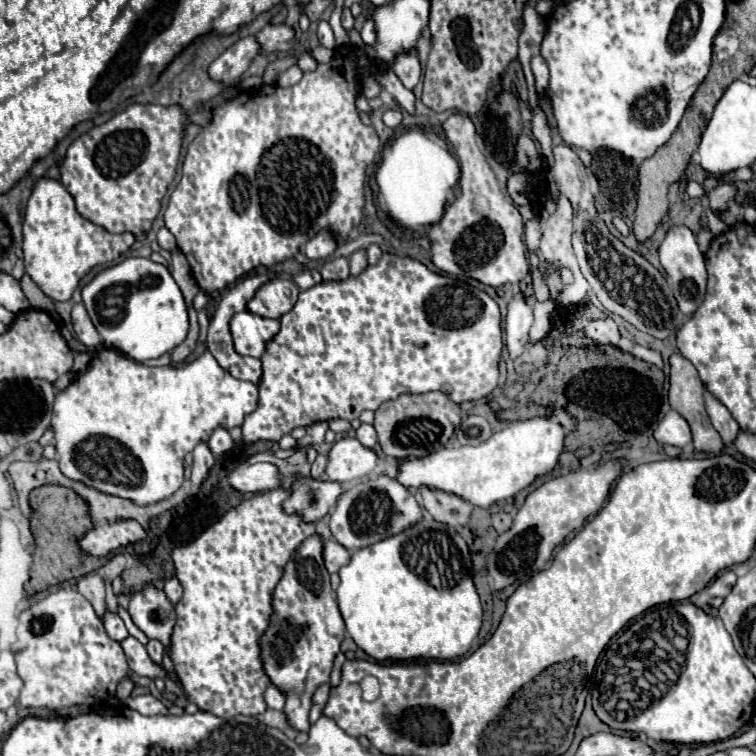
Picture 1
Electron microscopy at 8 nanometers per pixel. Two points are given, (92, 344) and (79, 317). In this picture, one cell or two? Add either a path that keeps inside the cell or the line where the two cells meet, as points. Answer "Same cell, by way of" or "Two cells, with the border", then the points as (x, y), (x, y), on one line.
Same cell, by way of (89, 331)

